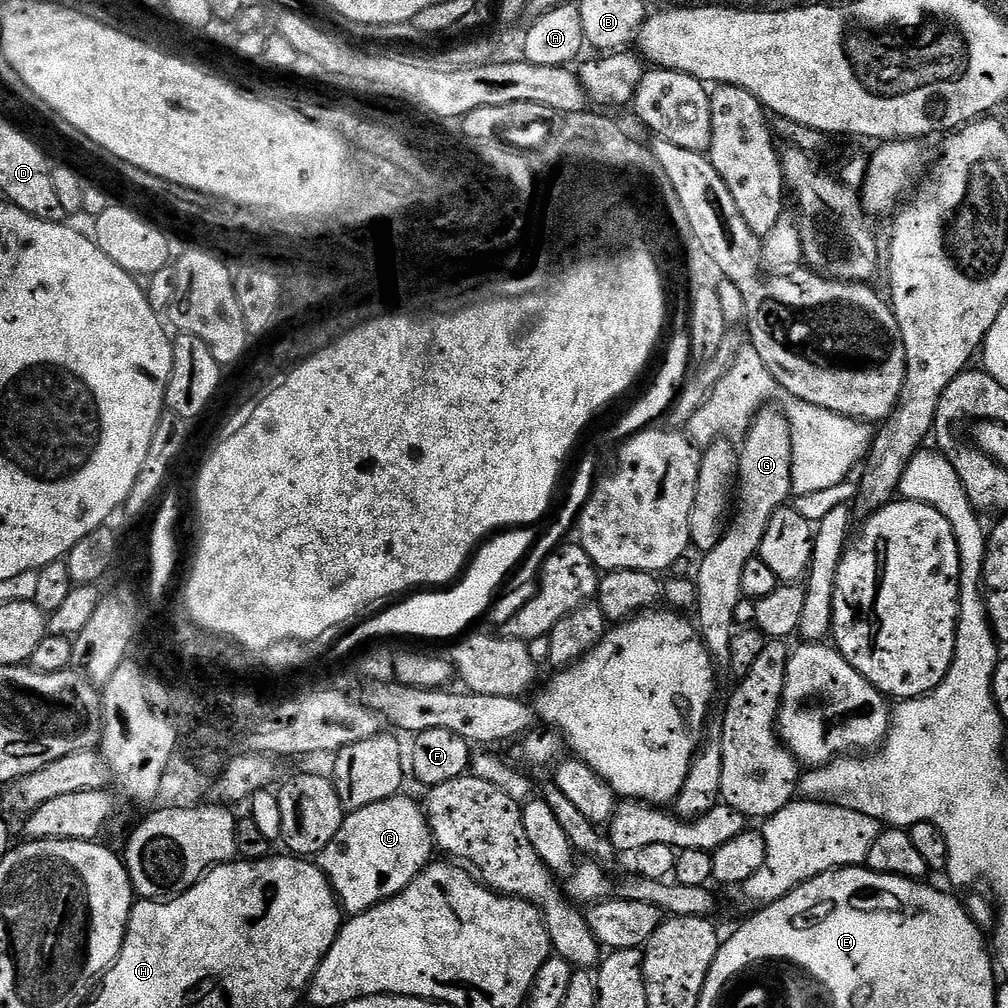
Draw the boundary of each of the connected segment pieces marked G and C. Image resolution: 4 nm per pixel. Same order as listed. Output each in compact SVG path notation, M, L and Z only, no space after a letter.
M761 407L755 413L754 419L748 426L746 435L738 448L738 496L740 501L735 501L734 515L727 525L728 533L717 542L711 549L704 553L702 570L698 570L698 578L694 581L696 585L696 605L695 611L700 611L700 624L698 631L700 639L704 642L704 647L708 649L713 661L717 665L727 665L732 659L732 637L734 629L732 623L735 622L736 607L742 601L742 570L746 570L746 562L750 562L760 551L760 543L768 529L768 523L772 515L780 508L785 507L787 496L793 495L792 491L792 435L788 418L779 407Z
M397 794L389 800L374 802L374 806L359 808L357 812L348 812L338 834L334 834L330 846L326 846L326 850L320 852L318 857L320 869L324 871L325 878L331 882L332 891L336 893L341 909L345 913L365 912L383 900L399 896L401 890L419 872L423 872L433 859L434 841L429 817L419 803L415 804L410 797L404 795Z

